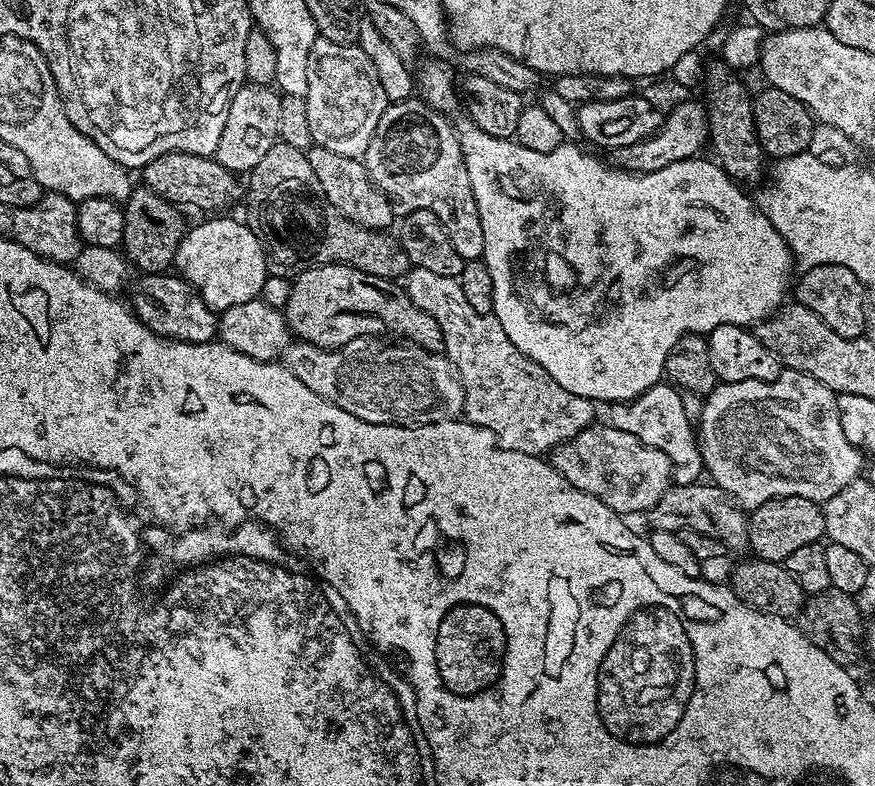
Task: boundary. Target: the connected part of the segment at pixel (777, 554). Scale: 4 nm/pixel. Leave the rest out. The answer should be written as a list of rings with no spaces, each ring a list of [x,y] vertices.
[[[779,496],[751,509],[748,516],[748,548],[751,555],[758,560],[769,560],[779,564],[790,558],[794,550],[799,550],[802,546],[819,544],[824,539],[824,509],[810,498]]]

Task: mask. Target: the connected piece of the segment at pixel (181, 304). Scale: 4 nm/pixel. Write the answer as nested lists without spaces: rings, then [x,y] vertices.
[[[144,274],[135,281],[136,289],[132,292],[130,307],[142,323],[151,332],[157,332],[165,340],[185,340],[188,344],[210,344],[217,339],[217,313],[196,293],[195,288],[179,274]]]

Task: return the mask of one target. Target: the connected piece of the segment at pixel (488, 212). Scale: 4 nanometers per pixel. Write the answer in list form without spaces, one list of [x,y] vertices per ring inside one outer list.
[[[461,118],[455,121],[456,137],[460,143],[462,150],[462,158],[466,162],[466,174],[470,174],[470,190],[474,190],[474,202],[478,206],[478,218],[482,222],[482,238],[484,239],[484,255],[482,257],[484,265],[490,270],[490,278],[494,278],[494,306],[492,307],[492,315],[496,321],[502,326],[502,330],[506,330],[506,338],[510,338],[510,342],[514,342],[514,346],[518,346],[518,350],[522,350],[522,354],[526,354],[534,362],[538,362],[538,366],[542,366],[542,370],[546,370],[546,374],[550,374],[550,378],[554,378],[554,382],[558,382],[558,386],[570,390],[570,394],[578,394],[582,398],[593,402],[607,402],[608,404],[619,404],[626,400],[638,398],[646,390],[650,390],[650,386],[661,383],[662,377],[665,375],[664,367],[666,366],[666,358],[674,350],[674,346],[682,339],[683,336],[689,334],[707,334],[713,332],[718,326],[723,324],[739,324],[741,326],[755,326],[761,323],[766,317],[771,316],[785,303],[786,297],[790,292],[790,280],[788,284],[788,275],[794,269],[794,261],[792,252],[786,246],[786,242],[778,234],[778,230],[774,230],[774,226],[766,218],[766,214],[761,212],[757,201],[752,200],[743,192],[741,185],[733,180],[731,176],[724,173],[723,168],[711,159],[693,158],[691,160],[683,160],[682,162],[673,162],[671,166],[666,166],[666,170],[654,170],[650,174],[638,174],[637,172],[623,172],[622,169],[613,166],[611,163],[599,160],[596,156],[591,156],[588,152],[583,152],[576,142],[565,142],[560,145],[558,154],[549,154],[543,156],[538,154],[538,150],[526,150],[526,146],[517,144],[515,139],[499,140],[494,138],[494,134],[486,134],[486,130],[478,130],[478,126],[474,126],[474,122],[467,118]]]

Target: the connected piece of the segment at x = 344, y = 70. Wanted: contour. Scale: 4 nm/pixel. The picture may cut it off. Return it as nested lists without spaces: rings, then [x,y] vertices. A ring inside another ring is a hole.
[[[319,38],[310,49],[306,64],[306,121],[315,147],[346,154],[346,158],[361,159],[374,138],[378,118],[389,106],[386,90],[378,82],[374,62],[356,44],[335,44]]]

